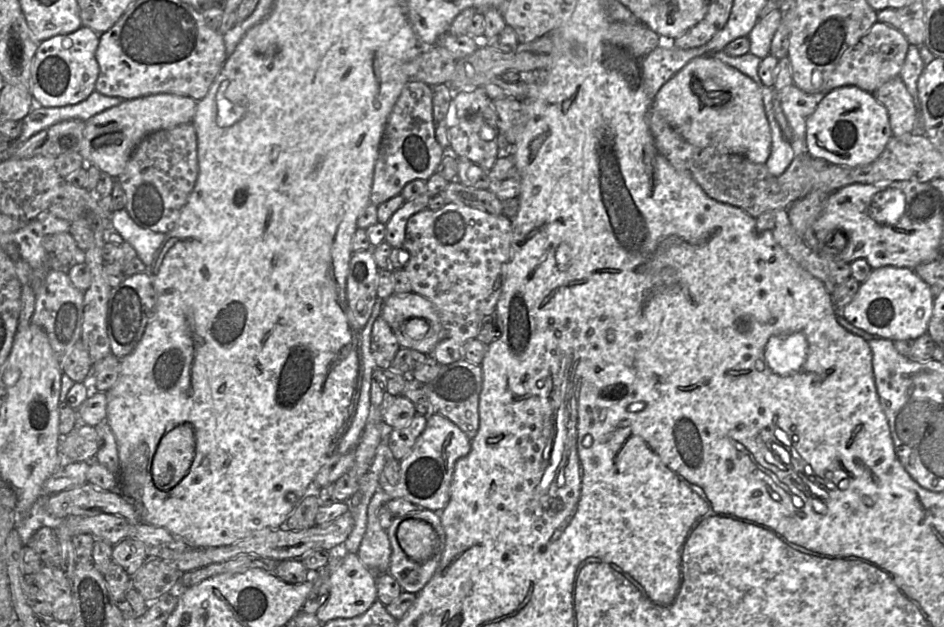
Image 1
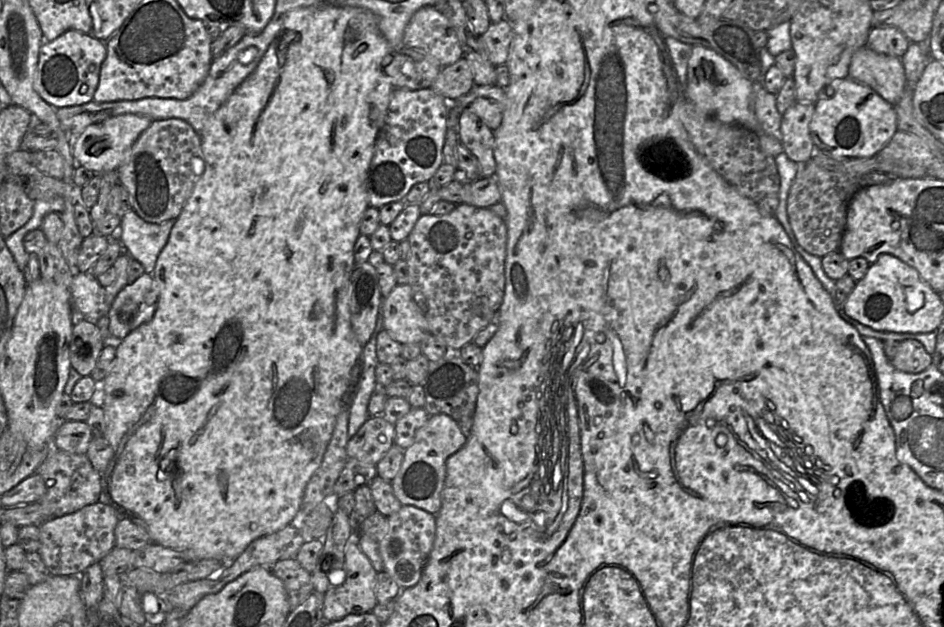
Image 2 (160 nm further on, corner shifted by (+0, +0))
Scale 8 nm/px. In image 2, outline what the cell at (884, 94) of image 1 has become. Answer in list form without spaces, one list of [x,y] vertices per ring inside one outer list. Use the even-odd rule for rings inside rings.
[[[867,46],[860,47],[852,55],[849,77],[869,86],[893,106],[907,87],[901,58],[877,53]]]

